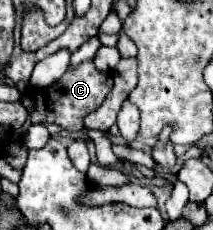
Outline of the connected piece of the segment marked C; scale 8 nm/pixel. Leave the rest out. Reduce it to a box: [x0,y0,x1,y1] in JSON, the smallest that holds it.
[22,61,112,131]

